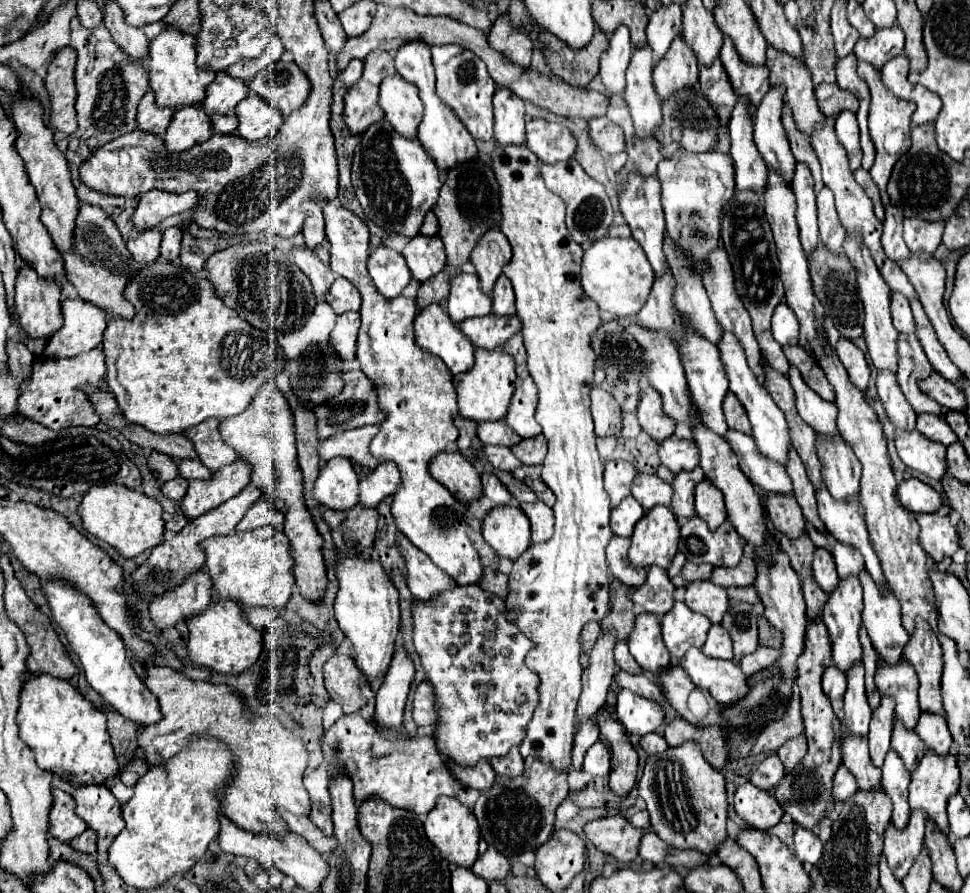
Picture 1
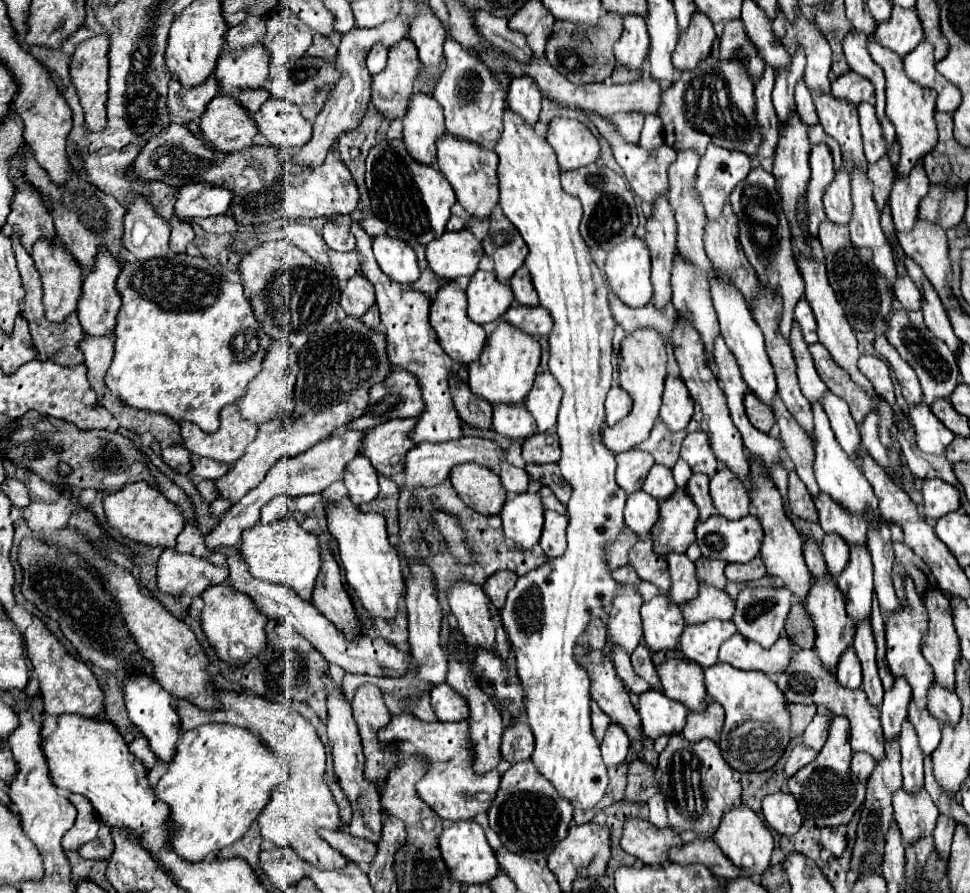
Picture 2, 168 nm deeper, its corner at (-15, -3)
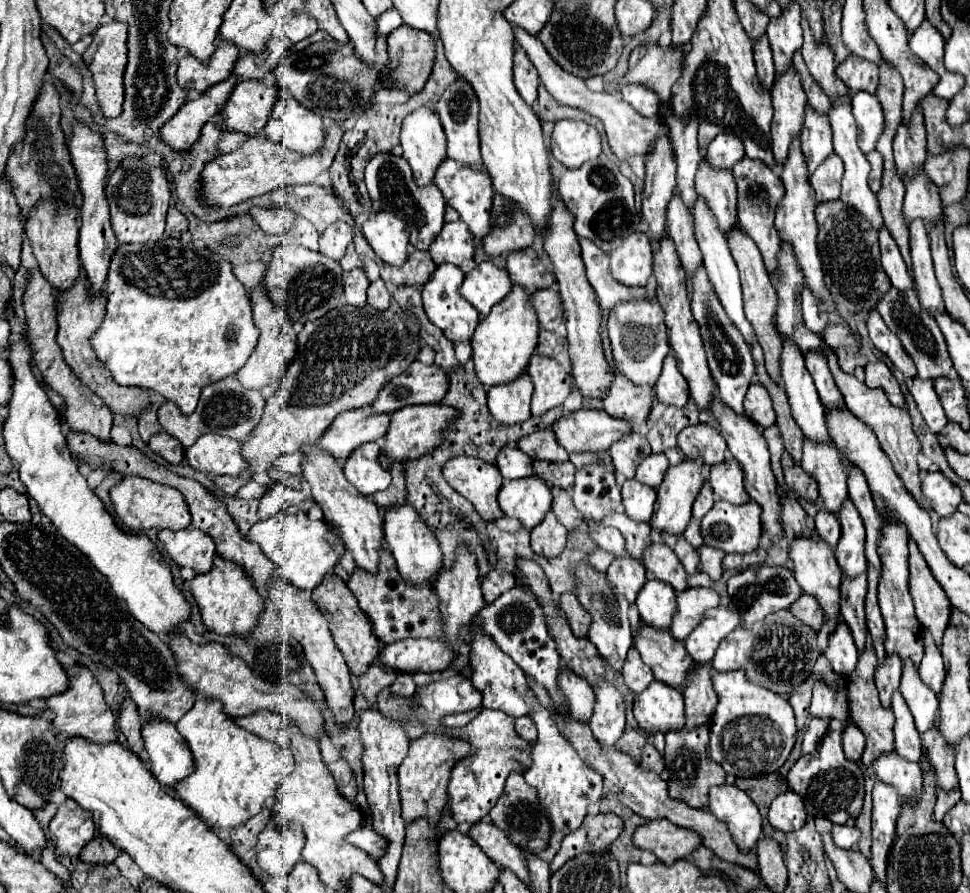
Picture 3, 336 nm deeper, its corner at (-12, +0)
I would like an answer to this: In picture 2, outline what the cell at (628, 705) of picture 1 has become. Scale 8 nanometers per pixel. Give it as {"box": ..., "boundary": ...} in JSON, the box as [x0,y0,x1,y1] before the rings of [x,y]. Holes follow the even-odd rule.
{"box":[638,689,688,739],"boundary":[[[654,689],[640,695],[638,715],[642,719],[644,735],[658,739],[660,735],[678,735],[684,729],[688,709]]]}

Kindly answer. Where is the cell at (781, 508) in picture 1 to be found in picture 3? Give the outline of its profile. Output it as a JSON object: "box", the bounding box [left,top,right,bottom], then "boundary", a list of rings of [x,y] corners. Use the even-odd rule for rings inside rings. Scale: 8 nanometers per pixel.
{"box":[783,450,819,500],"boundary":[[[785,450],[783,452],[783,472],[785,472],[785,480],[787,480],[787,486],[791,492],[795,492],[797,496],[801,498],[807,498],[807,500],[817,500],[819,496],[819,488],[817,488],[817,482],[799,466],[793,462],[791,454]]]}

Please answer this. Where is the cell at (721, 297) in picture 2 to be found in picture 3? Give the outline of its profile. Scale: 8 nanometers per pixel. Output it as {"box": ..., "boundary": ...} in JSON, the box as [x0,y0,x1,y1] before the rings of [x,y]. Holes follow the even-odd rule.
{"box":[693,196,753,344],"boundary":[[[697,196],[695,204],[693,204],[693,218],[695,218],[695,238],[697,238],[697,244],[703,252],[703,262],[705,262],[705,268],[707,268],[707,274],[709,274],[709,280],[727,312],[727,316],[733,320],[733,324],[737,324],[737,328],[741,330],[741,334],[745,336],[747,344],[753,342],[753,326],[749,324],[749,320],[745,318],[745,312],[743,312],[743,298],[741,298],[741,284],[739,284],[739,272],[737,272],[737,266],[735,266],[735,260],[727,248],[727,238],[723,236],[721,228],[717,226],[717,220],[713,216],[713,212],[709,210],[709,206],[705,204],[703,198]]]}

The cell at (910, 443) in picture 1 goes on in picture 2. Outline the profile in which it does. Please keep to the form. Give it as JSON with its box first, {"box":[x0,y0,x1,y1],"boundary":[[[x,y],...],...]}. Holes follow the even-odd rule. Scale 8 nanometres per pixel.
{"box":[910,403,954,457],"boundary":[[[922,403],[920,407],[910,407],[910,421],[916,431],[916,445],[922,453],[936,457],[946,453],[946,447],[952,443],[954,435],[932,415],[928,405]]]}

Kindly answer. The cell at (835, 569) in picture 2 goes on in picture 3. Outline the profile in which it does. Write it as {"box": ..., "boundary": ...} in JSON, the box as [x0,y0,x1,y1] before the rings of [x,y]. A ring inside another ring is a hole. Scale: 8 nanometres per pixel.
{"box":[815,508,841,548],"boundary":[[[821,508],[815,516],[815,530],[827,544],[831,544],[831,548],[837,546],[841,536],[841,526],[835,512],[827,512],[825,508]]]}

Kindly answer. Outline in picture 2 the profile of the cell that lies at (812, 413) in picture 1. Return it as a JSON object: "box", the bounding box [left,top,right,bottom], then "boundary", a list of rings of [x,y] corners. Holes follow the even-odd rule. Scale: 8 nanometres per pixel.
{"box":[790,323,828,403],"boundary":[[[796,323],[792,325],[792,333],[790,333],[790,347],[794,351],[794,359],[798,365],[798,379],[800,379],[800,389],[802,395],[810,401],[810,403],[820,403],[822,397],[828,393],[828,387],[824,385],[824,381],[818,377],[808,345],[804,343],[800,329],[796,327]]]}

